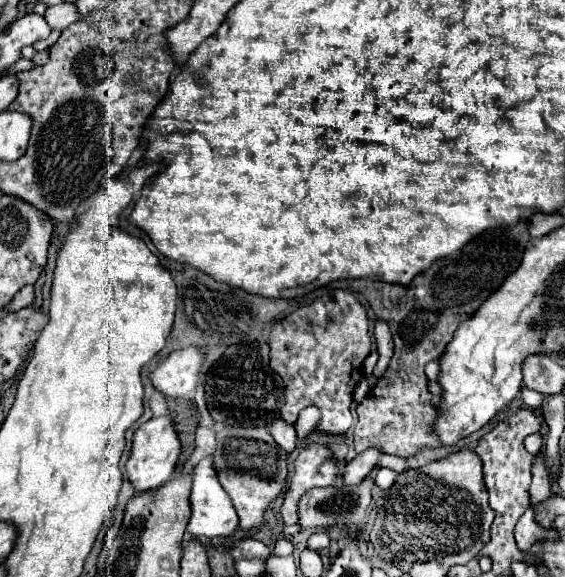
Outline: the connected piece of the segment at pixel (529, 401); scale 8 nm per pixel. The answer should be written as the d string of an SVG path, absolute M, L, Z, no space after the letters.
M523 388L521 396L523 396L525 406L529 406L529 408L539 408L539 406L541 406L541 402L543 402L545 398L549 398L549 396L541 394L541 392L533 392L533 390L527 390L527 388Z

